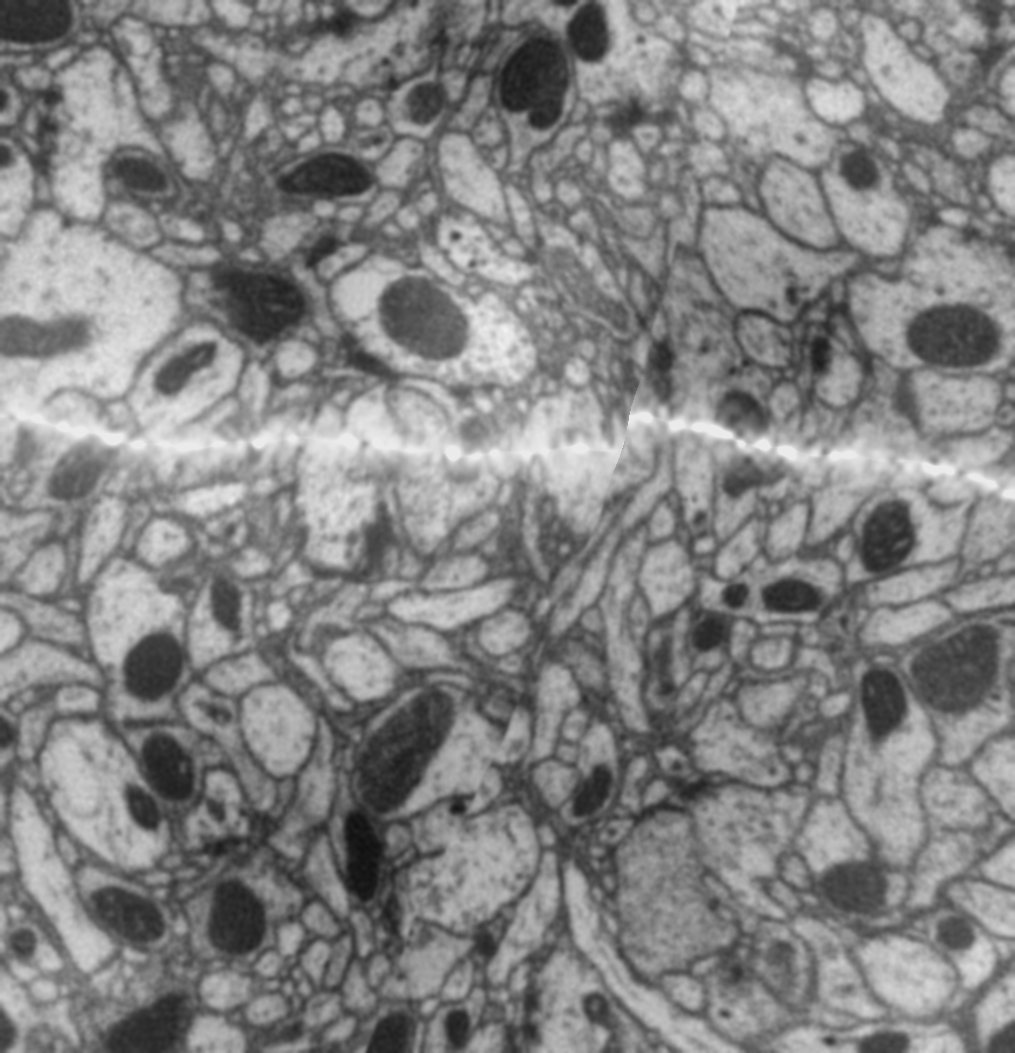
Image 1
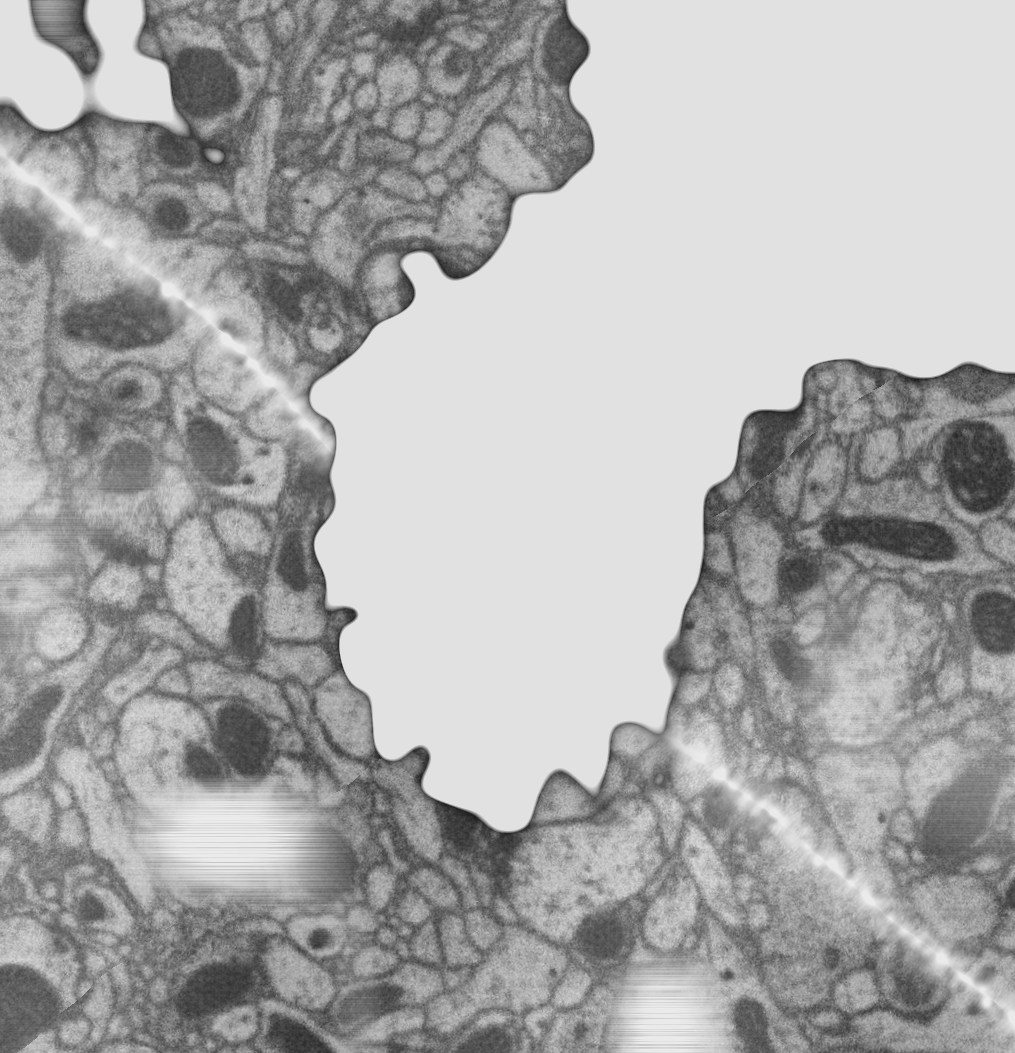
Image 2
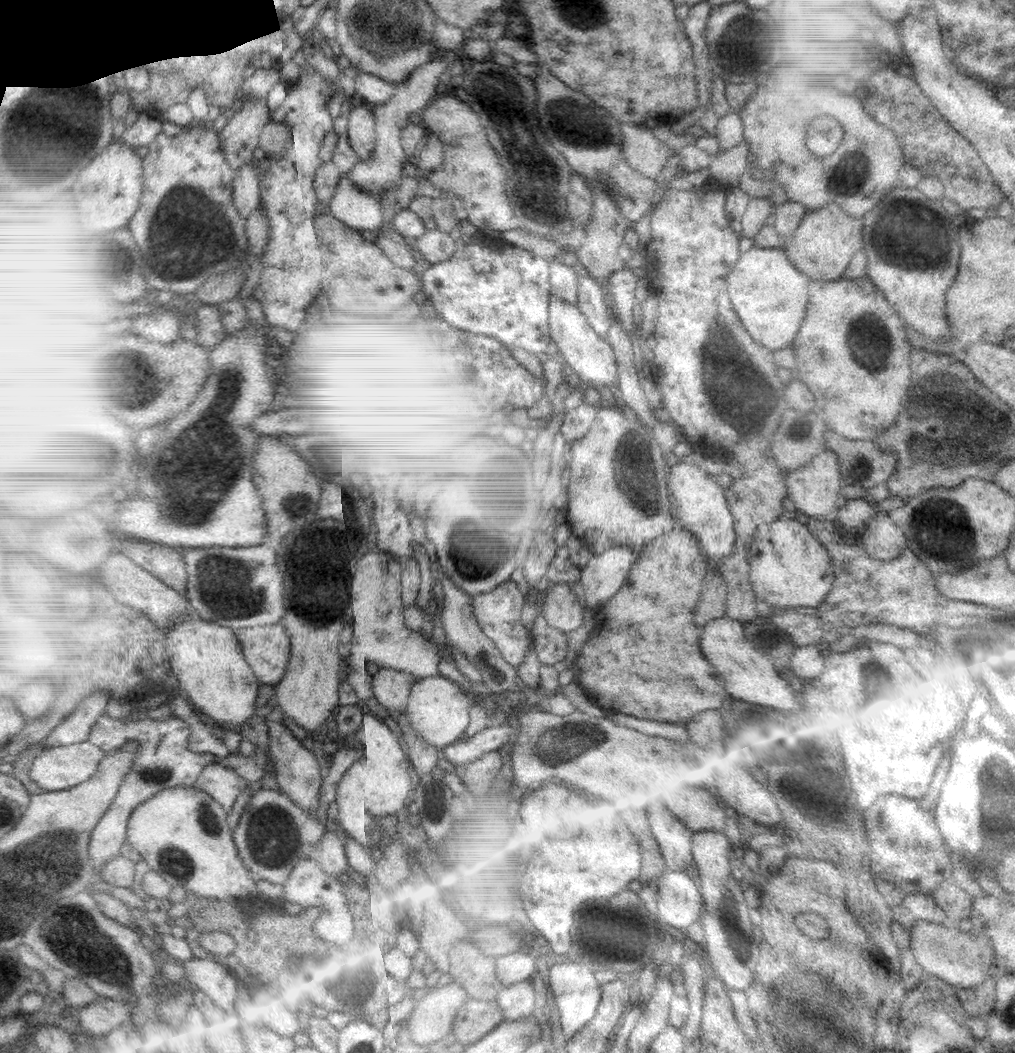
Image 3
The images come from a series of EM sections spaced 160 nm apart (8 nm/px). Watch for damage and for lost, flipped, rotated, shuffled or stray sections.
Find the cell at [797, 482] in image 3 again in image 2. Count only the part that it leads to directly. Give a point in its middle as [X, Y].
[856, 416]

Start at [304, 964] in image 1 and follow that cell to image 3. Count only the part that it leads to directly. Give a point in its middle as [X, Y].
[441, 932]

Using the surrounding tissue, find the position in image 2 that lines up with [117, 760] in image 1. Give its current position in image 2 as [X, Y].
[195, 750]

